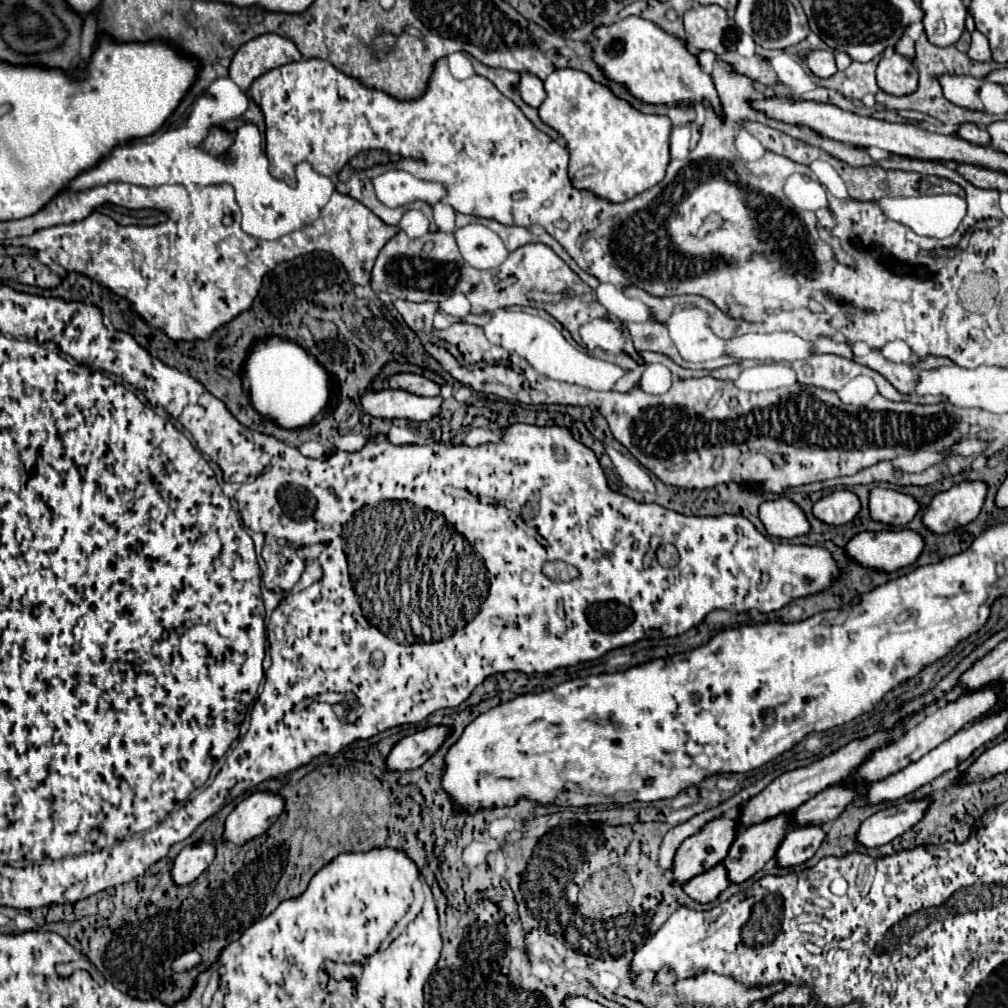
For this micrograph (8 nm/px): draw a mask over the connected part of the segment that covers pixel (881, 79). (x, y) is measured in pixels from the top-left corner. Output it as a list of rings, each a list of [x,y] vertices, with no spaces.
[[[899,53],[883,57],[877,65],[877,85],[891,95],[909,95],[917,89],[919,75],[915,65]]]

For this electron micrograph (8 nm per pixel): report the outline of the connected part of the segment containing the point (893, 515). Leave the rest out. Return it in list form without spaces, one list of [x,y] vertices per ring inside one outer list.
[[[873,487],[869,491],[869,515],[873,521],[891,527],[905,527],[917,511],[919,503],[909,495],[881,487]]]

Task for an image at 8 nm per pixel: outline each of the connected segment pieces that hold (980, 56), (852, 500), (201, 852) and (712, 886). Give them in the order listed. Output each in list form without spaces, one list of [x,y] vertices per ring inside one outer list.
[[[973,31],[971,33],[971,47],[967,51],[967,55],[973,59],[973,61],[991,61],[991,49],[989,49],[989,41],[983,33],[979,31]]]
[[[837,489],[813,503],[813,515],[827,525],[845,525],[861,509],[861,503],[853,491]]]
[[[201,841],[183,847],[171,871],[173,881],[177,885],[189,885],[211,865],[211,861],[213,861],[213,841]]]
[[[717,863],[717,867],[711,867],[709,871],[703,871],[701,875],[695,875],[687,885],[685,893],[691,895],[699,903],[715,901],[721,891],[729,887],[729,877],[723,863]]]

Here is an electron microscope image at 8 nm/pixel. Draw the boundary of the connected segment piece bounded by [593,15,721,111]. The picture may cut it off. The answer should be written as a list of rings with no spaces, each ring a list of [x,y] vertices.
[[[631,15],[613,25],[595,29],[593,37],[597,39],[597,47],[593,47],[595,63],[609,79],[623,83],[641,101],[691,105],[705,99],[715,107],[715,111],[721,111],[713,79],[701,69],[697,55],[693,55],[679,37],[663,31],[655,23]]]

